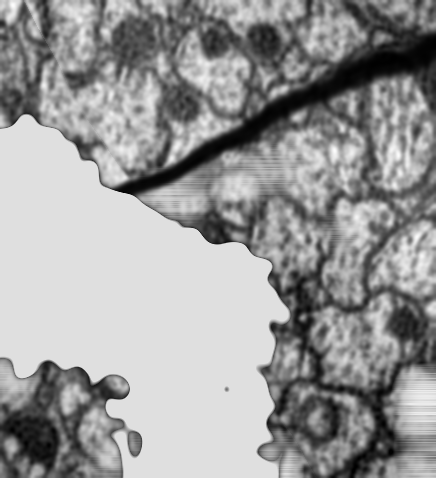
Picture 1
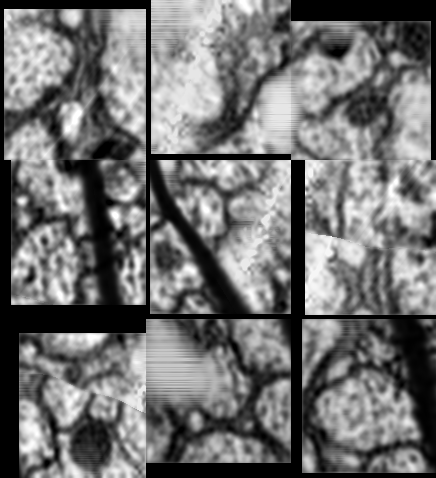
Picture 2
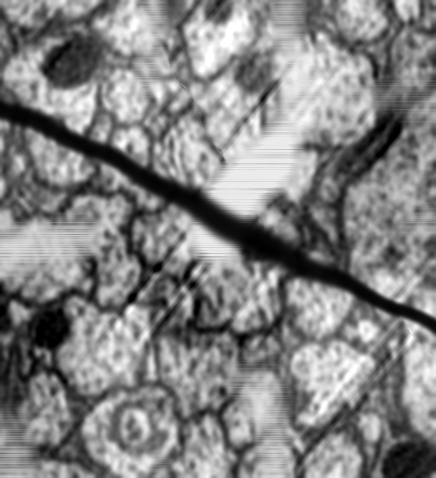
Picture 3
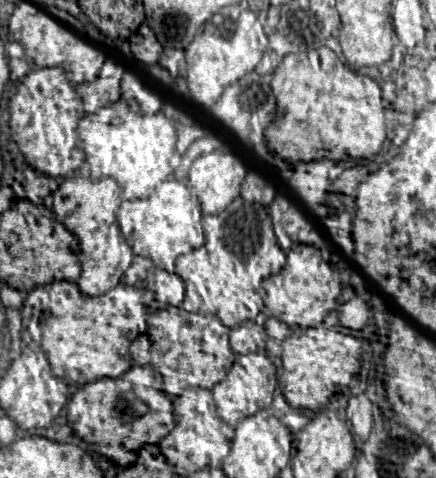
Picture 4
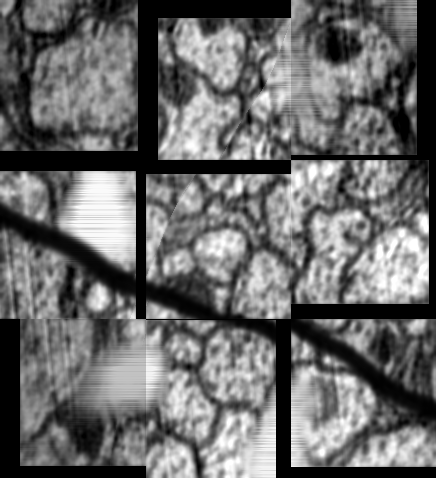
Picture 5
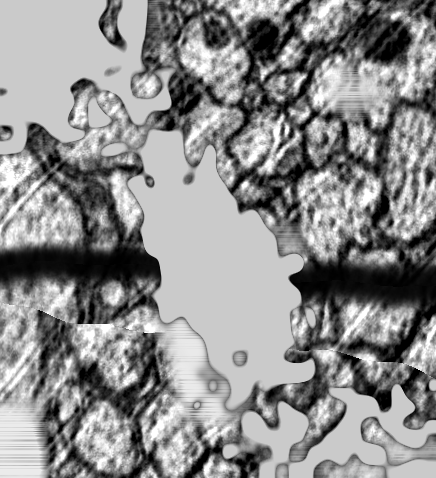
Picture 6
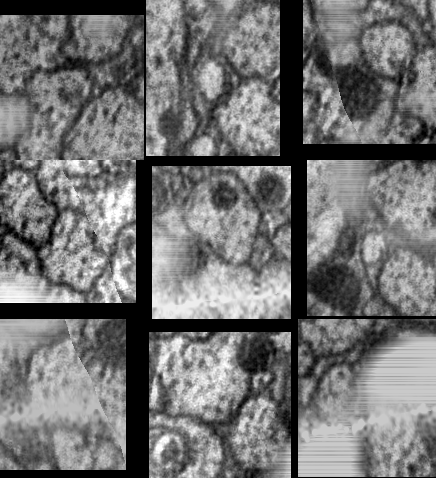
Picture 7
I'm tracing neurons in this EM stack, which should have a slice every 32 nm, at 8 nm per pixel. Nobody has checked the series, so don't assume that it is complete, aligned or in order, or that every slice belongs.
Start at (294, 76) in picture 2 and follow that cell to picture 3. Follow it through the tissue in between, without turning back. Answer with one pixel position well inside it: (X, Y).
(212, 43)

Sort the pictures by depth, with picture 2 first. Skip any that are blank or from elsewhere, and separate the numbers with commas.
2, 4, 5, 1, 6, 7, 3

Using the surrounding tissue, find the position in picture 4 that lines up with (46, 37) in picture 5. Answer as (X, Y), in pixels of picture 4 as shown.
(368, 68)

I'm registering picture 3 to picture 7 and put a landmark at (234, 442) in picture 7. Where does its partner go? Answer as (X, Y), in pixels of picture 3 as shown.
(69, 419)

